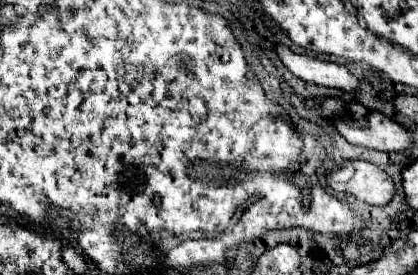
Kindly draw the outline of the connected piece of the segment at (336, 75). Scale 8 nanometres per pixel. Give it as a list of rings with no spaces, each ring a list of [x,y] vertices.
[[[278,45],[276,51],[282,63],[302,81],[332,87],[332,89],[342,89],[346,93],[358,93],[358,79],[344,65],[314,59],[308,55],[298,55],[284,45]]]

